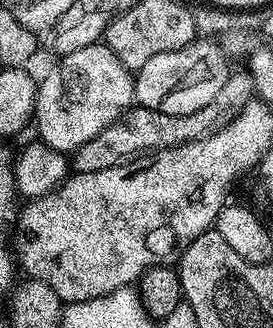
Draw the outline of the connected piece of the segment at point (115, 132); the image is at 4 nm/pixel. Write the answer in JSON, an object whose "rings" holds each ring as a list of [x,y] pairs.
{"rings":[[[247,74],[233,78],[222,89],[222,93],[210,105],[202,105],[194,113],[185,115],[171,115],[162,113],[158,109],[150,109],[133,105],[124,111],[118,118],[106,125],[98,137],[92,137],[86,145],[82,145],[70,159],[70,167],[76,173],[98,173],[98,169],[110,169],[123,163],[135,160],[145,153],[166,151],[174,147],[181,147],[187,143],[193,143],[199,139],[205,139],[211,135],[225,121],[233,118],[234,109],[243,108],[249,102],[248,95],[254,91],[254,83]]]}

